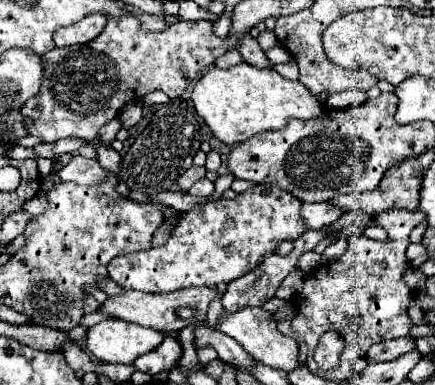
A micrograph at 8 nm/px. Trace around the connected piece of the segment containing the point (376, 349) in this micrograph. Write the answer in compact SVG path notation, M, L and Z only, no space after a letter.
M411 337L385 340L369 348L367 362L371 362L371 364L375 364L375 362L389 362L389 360L413 350L413 348L415 348L415 342Z

